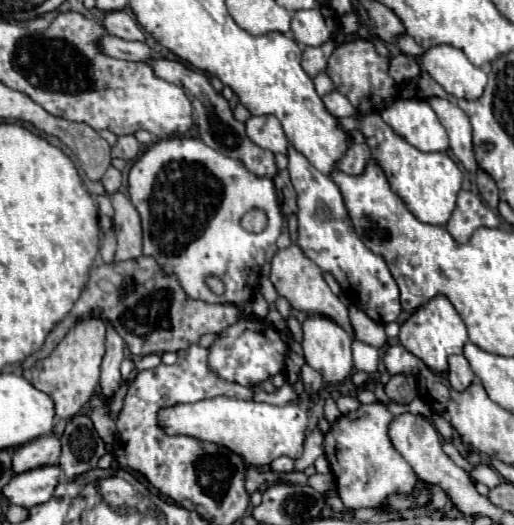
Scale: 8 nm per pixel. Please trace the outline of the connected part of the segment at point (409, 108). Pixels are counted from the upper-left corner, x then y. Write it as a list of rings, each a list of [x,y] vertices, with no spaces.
[[[395,99],[381,111],[383,121],[421,151],[447,151],[449,137],[427,101]]]

